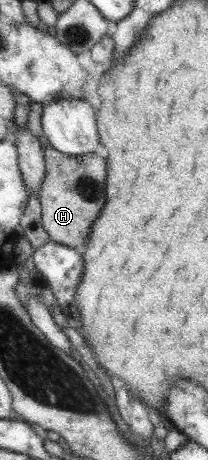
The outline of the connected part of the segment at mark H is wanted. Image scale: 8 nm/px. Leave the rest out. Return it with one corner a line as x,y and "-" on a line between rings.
48,145
43,150
45,175
38,192
41,223
50,241
70,248
84,245
89,240
89,230
99,217
105,198
107,164
94,153
66,156

